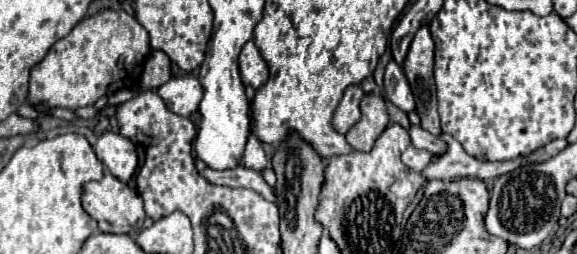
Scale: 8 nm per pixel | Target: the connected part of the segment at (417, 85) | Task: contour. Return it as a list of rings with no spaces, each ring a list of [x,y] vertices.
[[[421,27],[409,53],[403,61],[403,71],[415,95],[415,113],[421,117],[421,127],[433,135],[441,135],[439,115],[437,115],[437,97],[435,97],[435,79],[433,79],[433,49],[435,43],[427,27]]]

